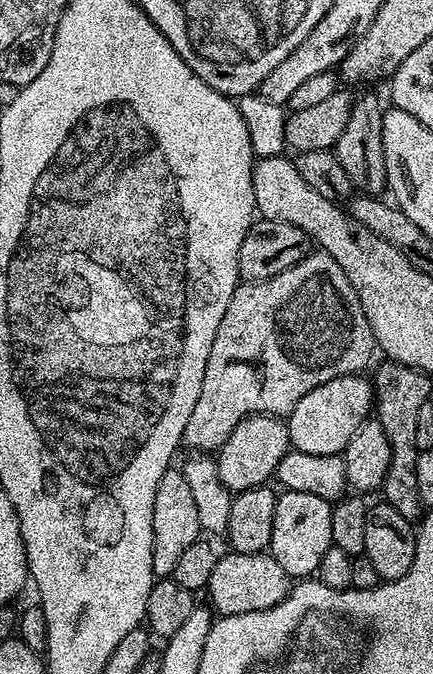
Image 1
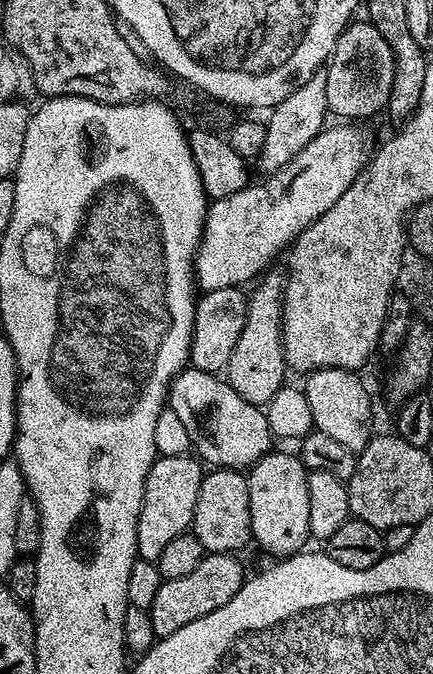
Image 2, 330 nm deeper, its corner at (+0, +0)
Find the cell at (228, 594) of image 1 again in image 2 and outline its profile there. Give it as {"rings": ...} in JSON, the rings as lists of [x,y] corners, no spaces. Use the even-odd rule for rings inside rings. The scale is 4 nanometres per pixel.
{"rings":[[[227,552],[205,554],[202,562],[198,562],[198,566],[194,566],[194,571],[186,574],[186,578],[163,581],[158,594],[154,594],[154,602],[147,608],[156,637],[174,634],[182,630],[182,626],[218,610],[218,606],[226,606],[226,602],[238,594],[246,579],[246,571],[236,559],[235,555]]]}

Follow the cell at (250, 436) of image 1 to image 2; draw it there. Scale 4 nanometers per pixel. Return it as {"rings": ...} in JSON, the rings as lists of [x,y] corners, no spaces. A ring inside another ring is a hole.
{"rings":[[[268,270],[259,277],[257,286],[248,296],[246,324],[238,337],[238,343],[230,354],[226,379],[238,395],[246,402],[267,406],[270,398],[285,387],[284,372],[284,286],[285,277]],[[260,284],[260,285],[259,285]]]}

